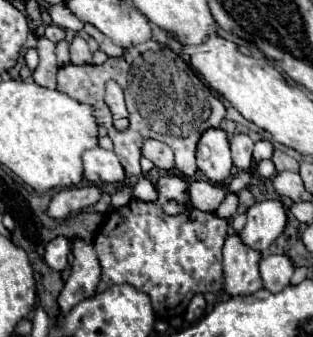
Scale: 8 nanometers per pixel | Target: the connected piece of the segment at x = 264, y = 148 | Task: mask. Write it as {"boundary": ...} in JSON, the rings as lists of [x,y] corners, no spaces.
{"boundary":[[[259,140],[257,144],[255,144],[255,152],[253,152],[253,158],[255,160],[265,160],[265,158],[271,158],[271,154],[273,154],[273,144],[271,142],[267,142],[267,140]]]}

